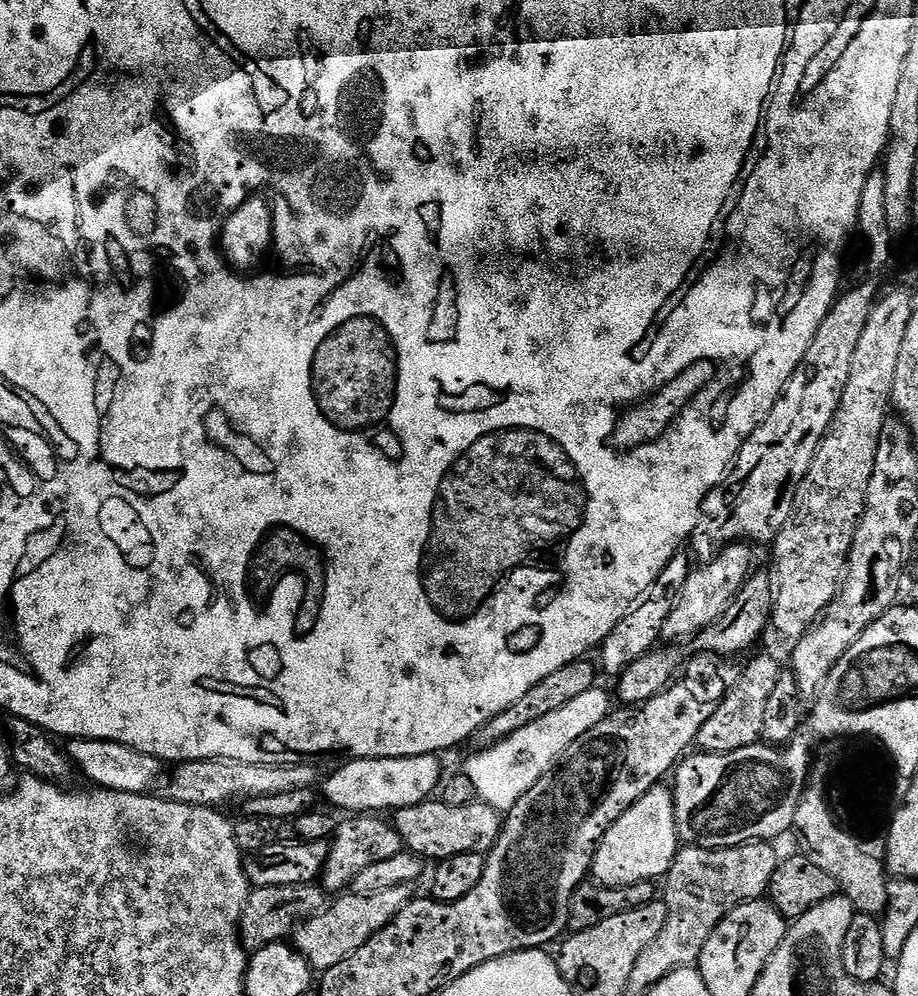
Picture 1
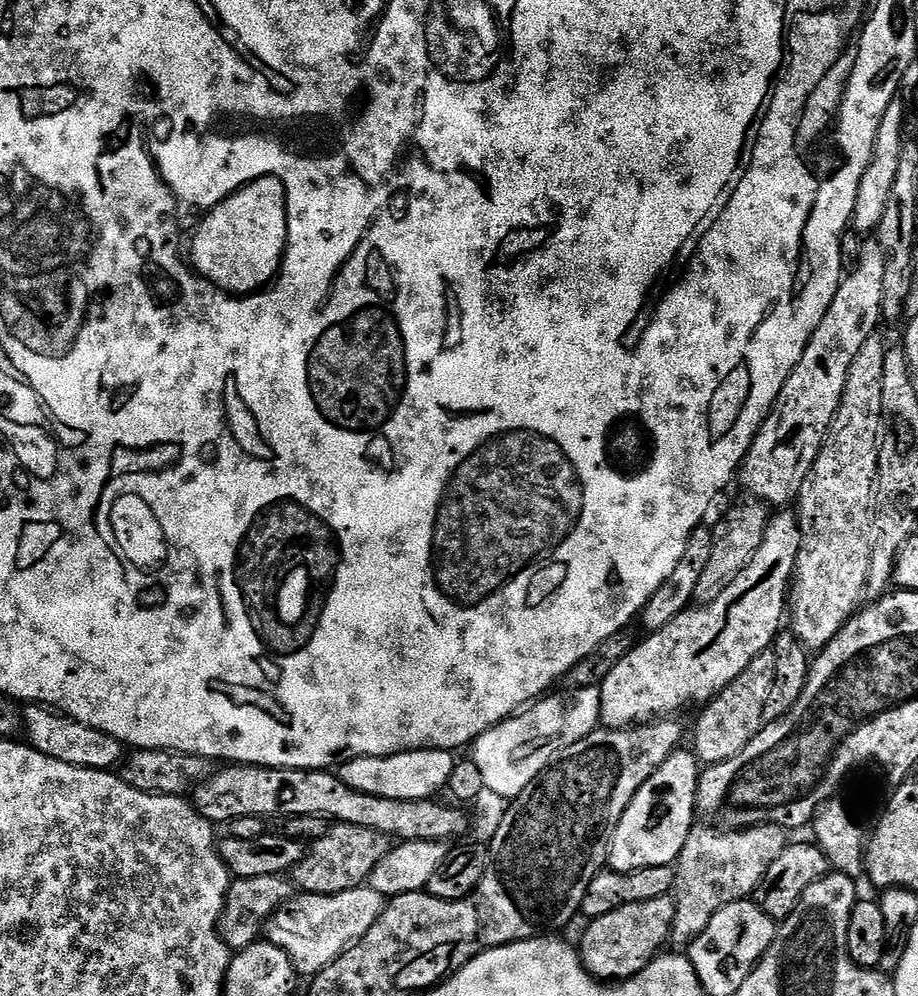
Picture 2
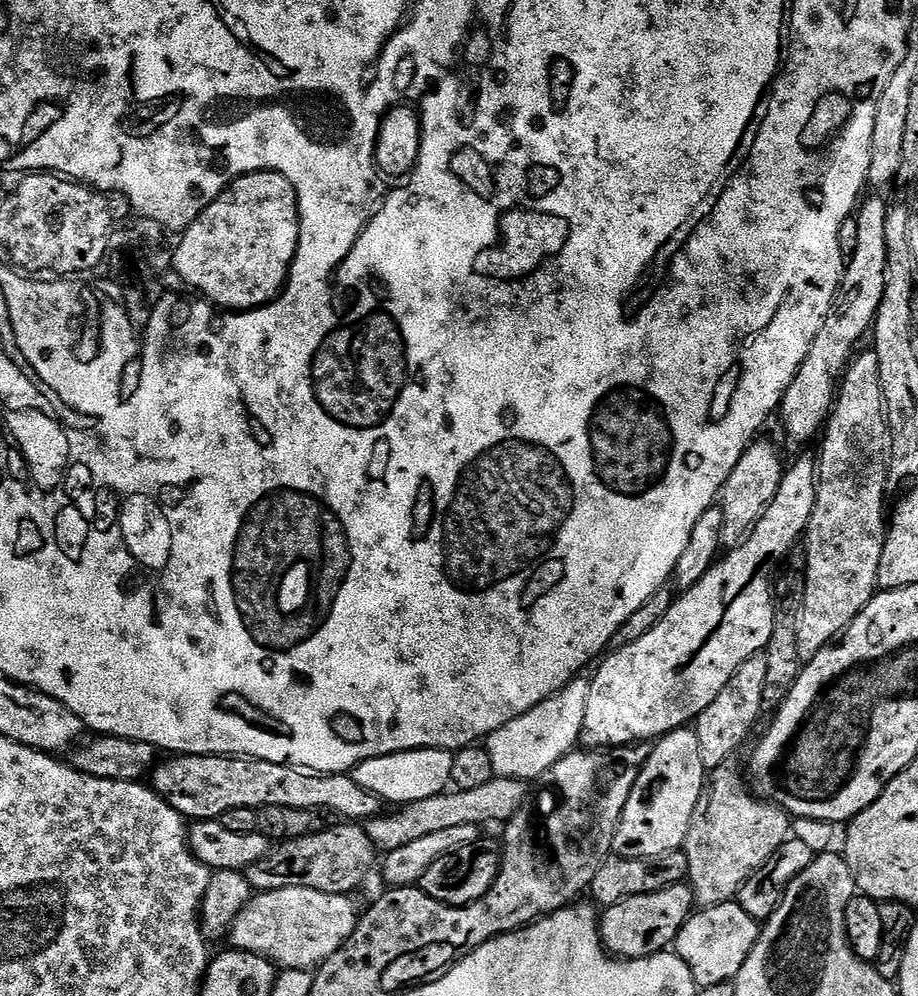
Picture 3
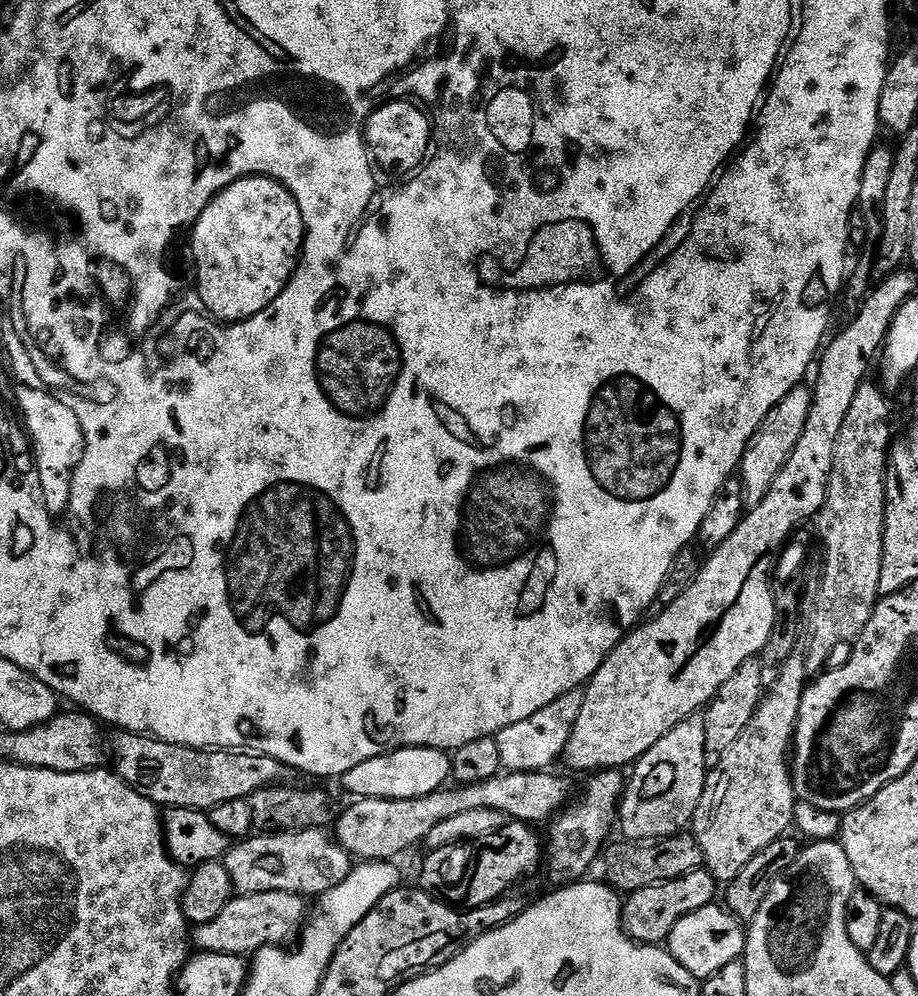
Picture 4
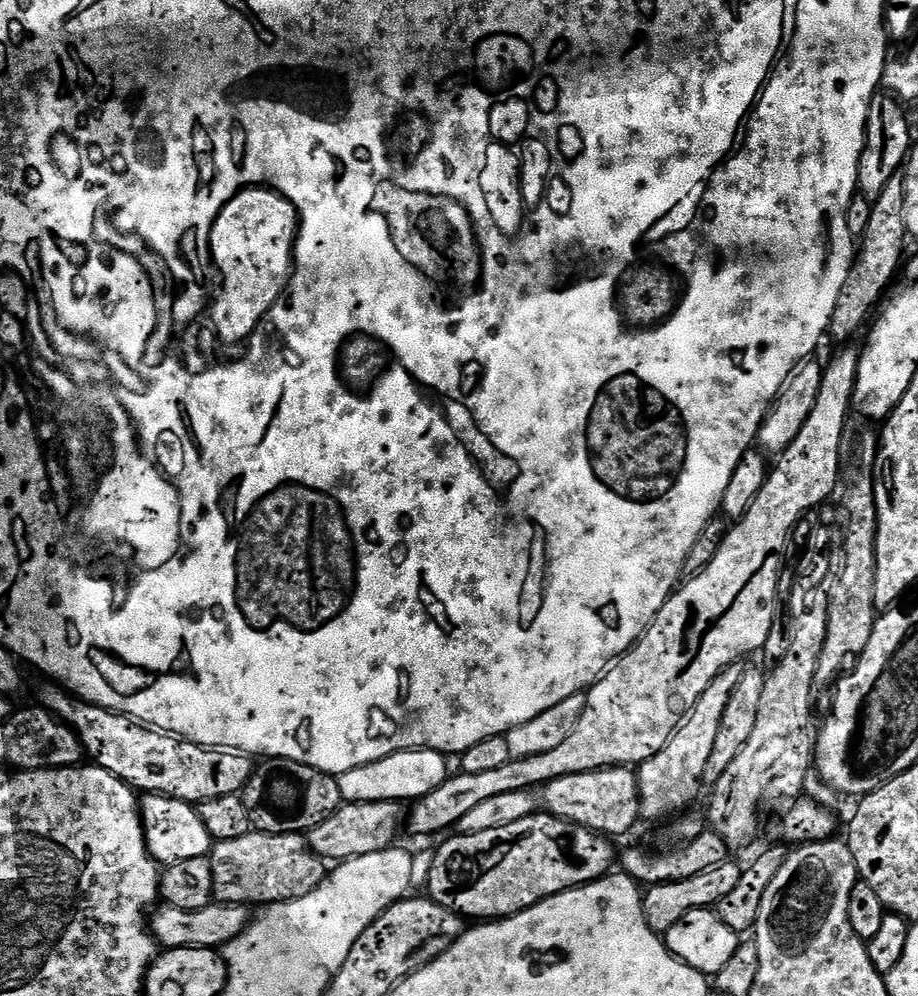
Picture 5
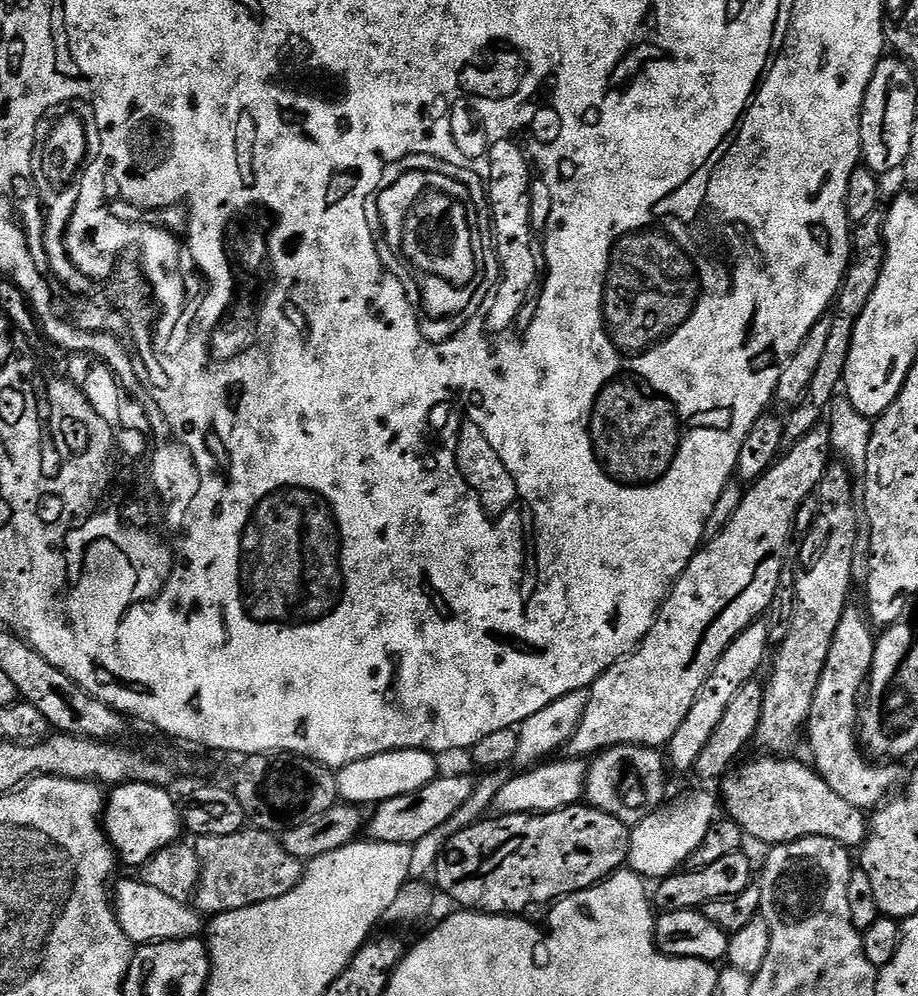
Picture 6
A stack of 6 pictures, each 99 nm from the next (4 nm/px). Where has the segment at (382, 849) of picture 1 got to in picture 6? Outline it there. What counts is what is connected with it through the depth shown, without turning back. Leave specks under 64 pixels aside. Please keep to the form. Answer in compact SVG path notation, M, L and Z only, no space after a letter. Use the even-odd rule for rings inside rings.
M248 826L243 832L226 834L222 838L202 836L195 841L194 847L200 859L200 885L196 887L194 907L208 918L282 898L282 894L290 894L290 890L294 890L294 886L298 886L304 877L305 865L302 861L294 858L294 854L286 854L273 833L262 832L259 828Z

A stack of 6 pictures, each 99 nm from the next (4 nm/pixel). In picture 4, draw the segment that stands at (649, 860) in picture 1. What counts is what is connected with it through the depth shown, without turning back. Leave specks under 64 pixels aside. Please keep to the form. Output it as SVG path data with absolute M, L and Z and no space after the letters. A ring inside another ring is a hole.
M694 715L674 726L670 734L663 736L641 760L636 761L631 772L618 809L618 828L624 831L623 839L651 842L681 835L691 825L692 815L698 810L704 781L709 774L703 715Z

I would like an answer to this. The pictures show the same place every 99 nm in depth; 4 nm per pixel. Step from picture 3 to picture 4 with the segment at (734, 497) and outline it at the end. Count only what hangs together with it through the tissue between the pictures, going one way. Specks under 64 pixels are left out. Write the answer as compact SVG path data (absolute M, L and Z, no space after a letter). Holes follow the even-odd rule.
M807 383L796 385L762 418L762 426L754 434L754 438L748 443L748 449L742 454L738 469L740 485L744 487L744 502L748 508L758 506L766 494L770 494L770 486L774 486L774 478L782 474L782 466L794 454L794 446L798 446L798 438L802 438L802 430L806 430L806 418L810 418L810 406L812 405L812 389Z

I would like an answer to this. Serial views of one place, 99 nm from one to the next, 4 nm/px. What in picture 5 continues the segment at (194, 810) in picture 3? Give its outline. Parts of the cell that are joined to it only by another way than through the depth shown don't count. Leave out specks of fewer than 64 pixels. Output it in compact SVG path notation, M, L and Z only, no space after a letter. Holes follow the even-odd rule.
M44 682L40 688L39 703L61 722L70 725L74 734L78 734L85 757L95 767L114 774L137 793L162 794L195 806L201 800L243 793L246 782L252 776L254 760L247 752L233 752L230 748L204 748L178 736L158 732L131 716L112 712L89 700L74 698L59 683Z

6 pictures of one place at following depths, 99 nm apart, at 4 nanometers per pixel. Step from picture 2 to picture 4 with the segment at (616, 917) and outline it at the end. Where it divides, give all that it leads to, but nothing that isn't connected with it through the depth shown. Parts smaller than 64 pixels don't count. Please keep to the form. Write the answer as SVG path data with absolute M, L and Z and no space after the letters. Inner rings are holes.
M705 867L682 878L674 878L661 884L646 886L637 892L629 892L622 904L624 931L638 944L663 945L667 941L670 930L674 930L674 926L678 926L678 922L682 922L686 914L694 914L694 910L702 910L706 905L713 903L717 896L718 882Z

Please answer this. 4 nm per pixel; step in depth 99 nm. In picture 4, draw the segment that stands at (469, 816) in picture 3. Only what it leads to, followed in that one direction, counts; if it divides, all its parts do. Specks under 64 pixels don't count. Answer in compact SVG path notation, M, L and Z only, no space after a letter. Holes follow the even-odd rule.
M555 771L543 772L508 772L490 778L486 782L466 784L463 786L445 786L439 792L431 792L418 798L360 798L337 815L334 820L334 835L346 851L357 861L371 862L373 860L395 861L395 856L411 850L415 844L423 845L428 839L430 830L438 826L438 822L446 822L446 818L455 818L458 814L466 814L468 810L498 810L501 817L512 822L523 822L533 826L551 821L569 803L568 784L560 776L555 776Z

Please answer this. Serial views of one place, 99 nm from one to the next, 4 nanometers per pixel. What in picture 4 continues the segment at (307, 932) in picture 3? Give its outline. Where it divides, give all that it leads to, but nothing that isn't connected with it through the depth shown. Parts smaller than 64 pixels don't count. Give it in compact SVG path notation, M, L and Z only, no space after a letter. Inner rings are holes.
M263 892L249 896L236 894L226 906L226 910L222 910L222 914L214 918L214 922L195 925L191 929L190 940L201 952L242 957L255 954L262 948L284 946L289 943L287 940L297 939L298 933L306 923L304 904L305 897L285 892Z

